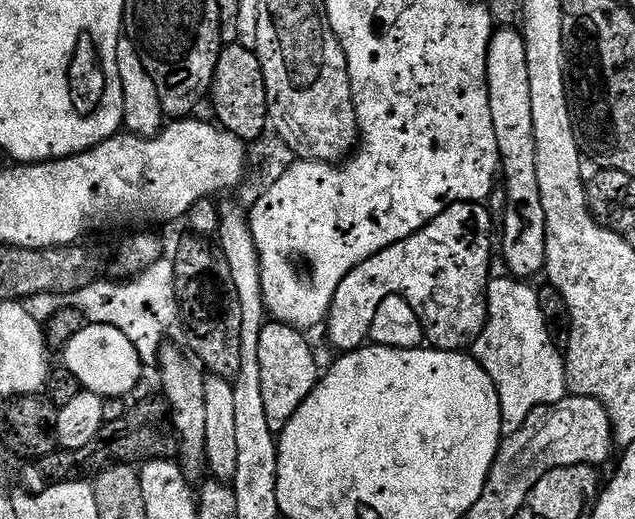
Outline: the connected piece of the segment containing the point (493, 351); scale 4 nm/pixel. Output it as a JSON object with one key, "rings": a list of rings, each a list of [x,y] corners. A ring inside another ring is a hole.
{"rings":[[[509,274],[504,275],[498,280],[496,277],[489,281],[489,321],[485,323],[485,329],[481,331],[481,336],[473,345],[471,352],[485,367],[497,388],[501,403],[501,426],[506,433],[510,433],[518,432],[527,422],[529,415],[537,408],[563,399],[567,394],[567,377],[565,375],[566,357],[550,336],[549,328],[545,325],[543,310],[539,306],[538,289],[532,288],[529,285],[532,283],[524,279],[514,278]]]}

